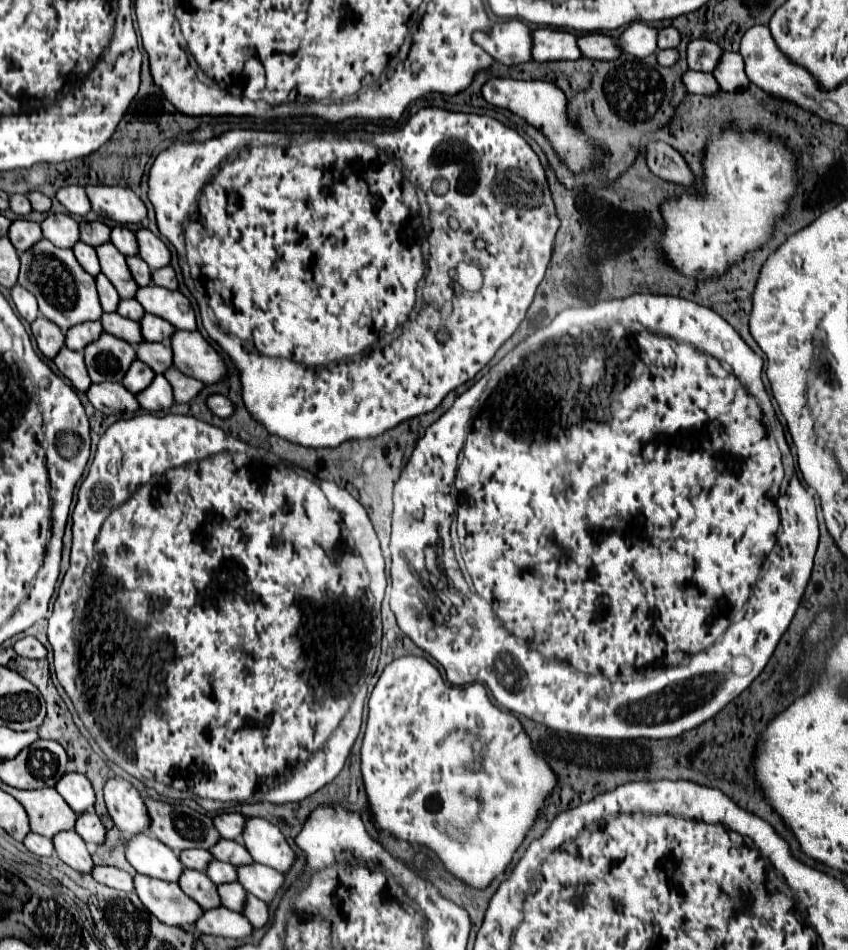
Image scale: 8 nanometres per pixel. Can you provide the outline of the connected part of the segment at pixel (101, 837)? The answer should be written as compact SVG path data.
M87 811L85 815L79 815L77 825L75 825L75 831L77 831L87 843L95 843L95 845L105 843L107 829L105 829L105 825L101 823L101 819L99 819L93 811Z

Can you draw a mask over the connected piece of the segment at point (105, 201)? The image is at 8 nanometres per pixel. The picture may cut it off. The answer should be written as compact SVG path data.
M89 185L87 195L93 203L93 213L111 219L115 223L143 223L147 219L147 207L141 197L129 187Z

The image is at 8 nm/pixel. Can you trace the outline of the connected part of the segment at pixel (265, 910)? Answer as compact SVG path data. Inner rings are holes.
M249 895L249 907L245 907L243 913L253 923L255 929L265 927L267 921L269 921L269 907L267 907L267 903L263 903L261 899L257 899L253 895Z

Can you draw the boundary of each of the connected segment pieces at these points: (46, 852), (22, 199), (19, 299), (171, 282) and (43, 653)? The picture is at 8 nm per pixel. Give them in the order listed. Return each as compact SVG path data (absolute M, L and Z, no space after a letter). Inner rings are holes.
M29 833L27 837L25 837L25 847L31 851L31 853L35 853L37 857L51 857L53 855L53 841L51 839L47 839L47 837L41 837L41 835L37 835L37 833Z
M11 195L11 211L21 217L27 217L29 213L33 213L33 207L25 195Z
M15 285L11 289L11 297L15 301L15 307L19 311L19 315L27 321L27 323L33 323L39 315L39 309L37 309L37 299L33 293L29 293L27 289L21 289L19 285Z
M161 267L161 269L153 271L151 277L153 277L153 283L157 283L165 289L179 289L179 281L177 281L173 267Z
M23 637L15 643L15 651L21 657L29 657L29 659L43 659L47 657L47 649L35 639L35 637Z

